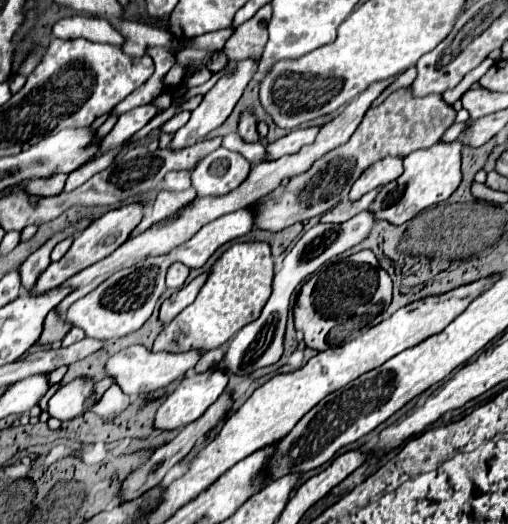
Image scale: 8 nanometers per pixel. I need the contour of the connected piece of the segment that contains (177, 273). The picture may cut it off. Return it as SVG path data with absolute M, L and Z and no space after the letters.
M172 264L172 268L168 270L168 276L166 276L166 286L172 290L180 290L188 278L188 272L190 270L180 264Z

